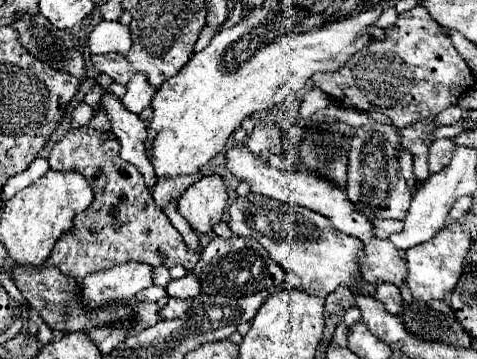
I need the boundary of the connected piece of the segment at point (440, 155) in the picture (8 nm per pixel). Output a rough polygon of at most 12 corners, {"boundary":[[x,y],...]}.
{"boundary":[[450,139],[429,148],[429,172],[449,165],[454,152]]}

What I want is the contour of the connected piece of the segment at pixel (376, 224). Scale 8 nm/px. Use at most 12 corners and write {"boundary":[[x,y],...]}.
{"boundary":[[373,220],[373,234],[389,238],[401,232],[399,220]]}

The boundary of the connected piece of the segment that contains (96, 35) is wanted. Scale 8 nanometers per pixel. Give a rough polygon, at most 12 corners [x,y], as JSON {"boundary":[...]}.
{"boundary":[[99,22],[89,36],[91,54],[129,52],[129,28]]}

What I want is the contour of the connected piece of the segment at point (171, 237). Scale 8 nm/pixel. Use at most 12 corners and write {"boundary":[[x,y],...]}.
{"boundary":[[89,128],[49,166],[95,200],[49,260],[83,280],[131,260],[193,272],[199,254],[157,208],[119,140]]}

